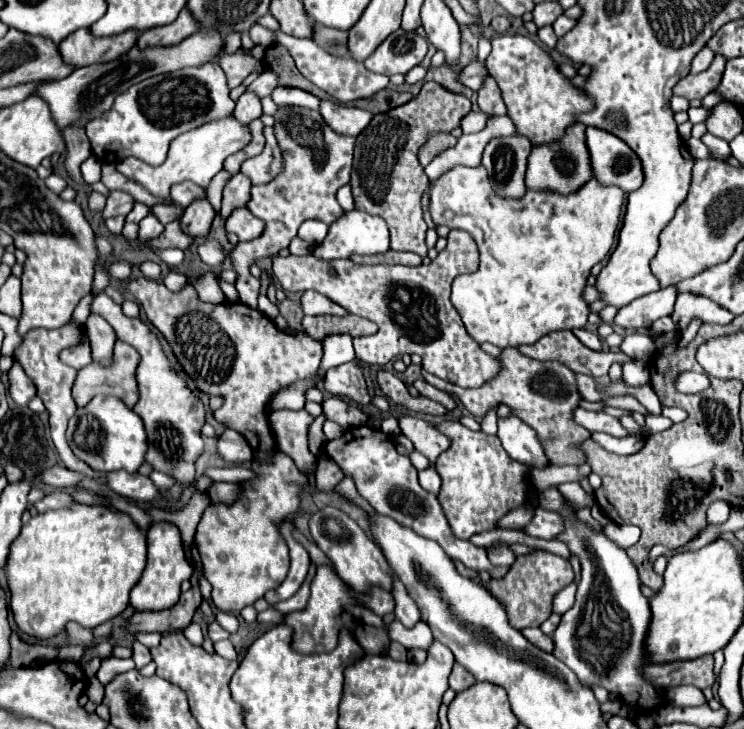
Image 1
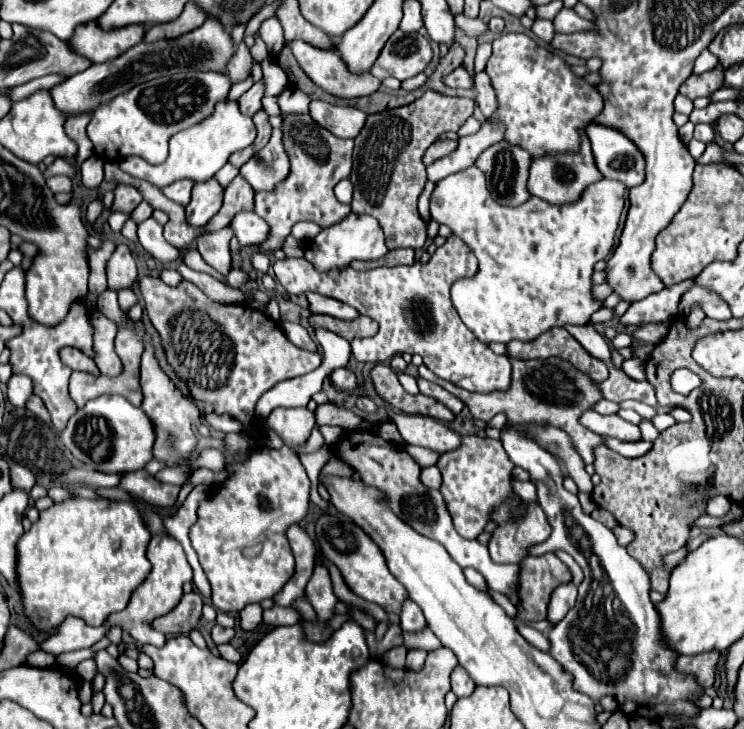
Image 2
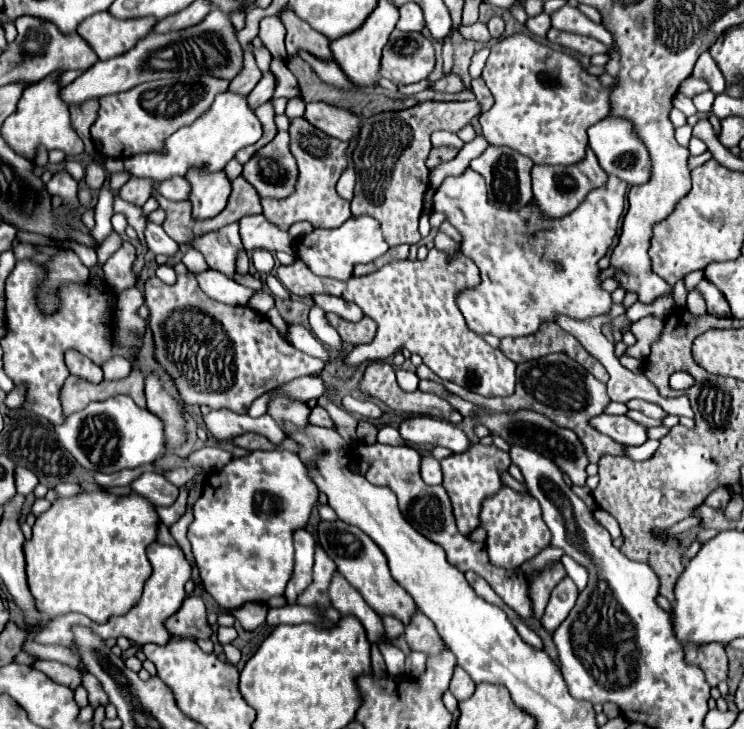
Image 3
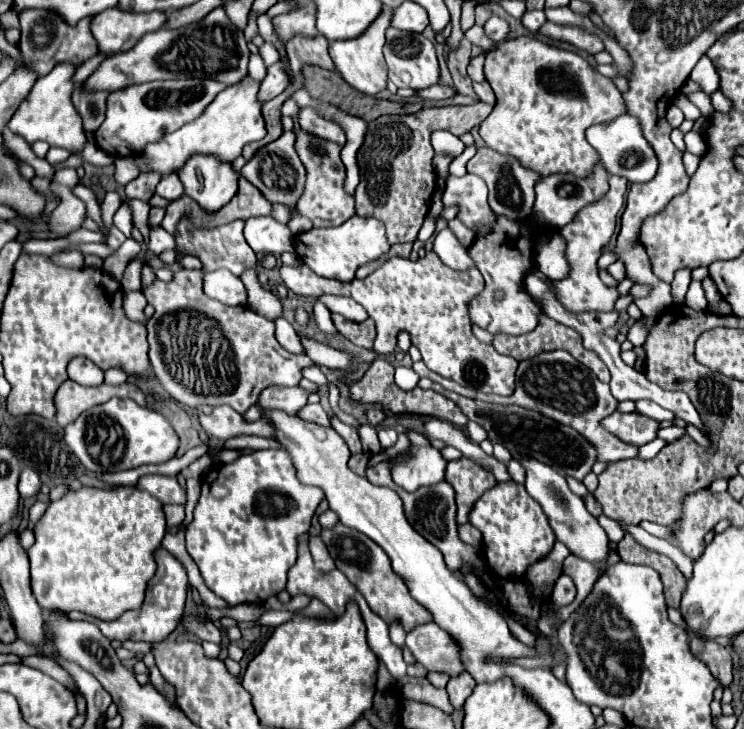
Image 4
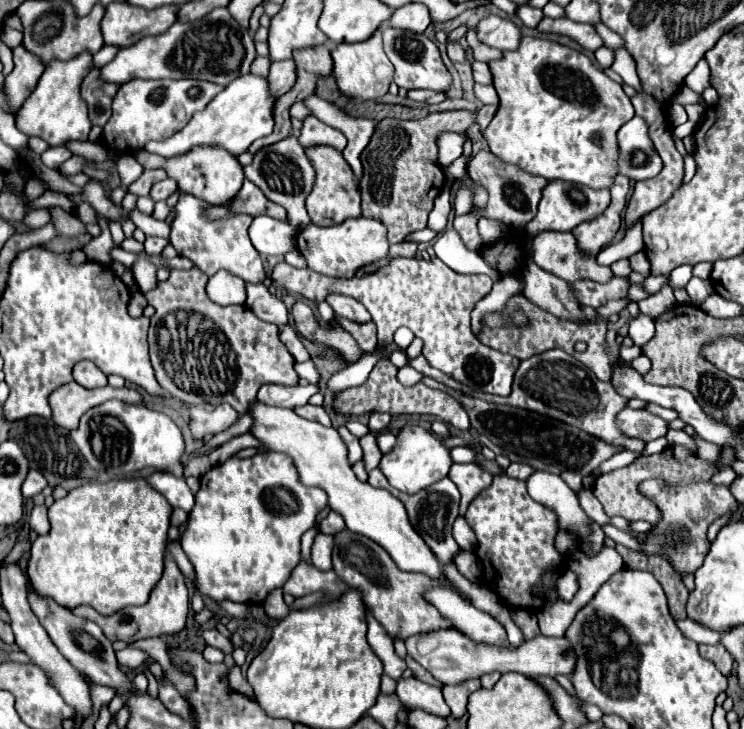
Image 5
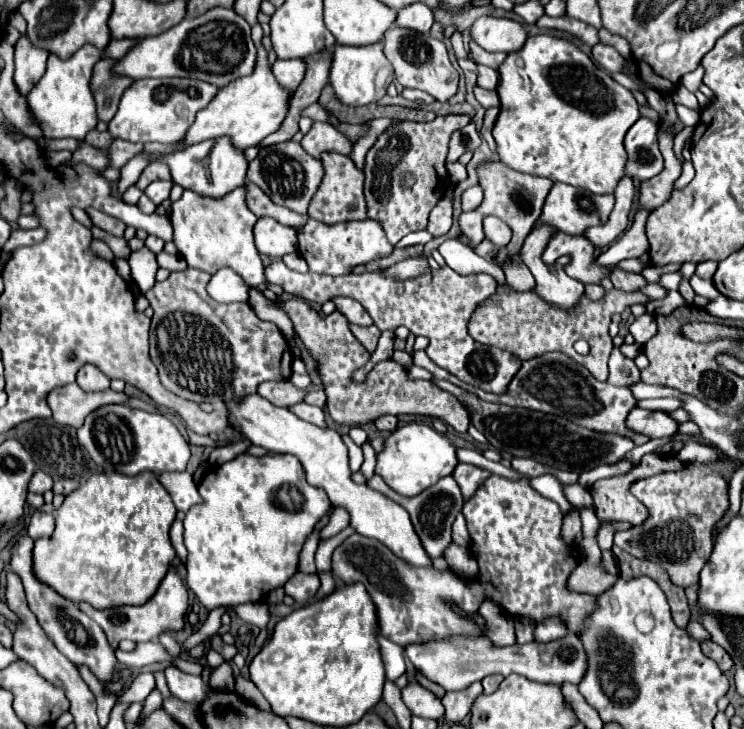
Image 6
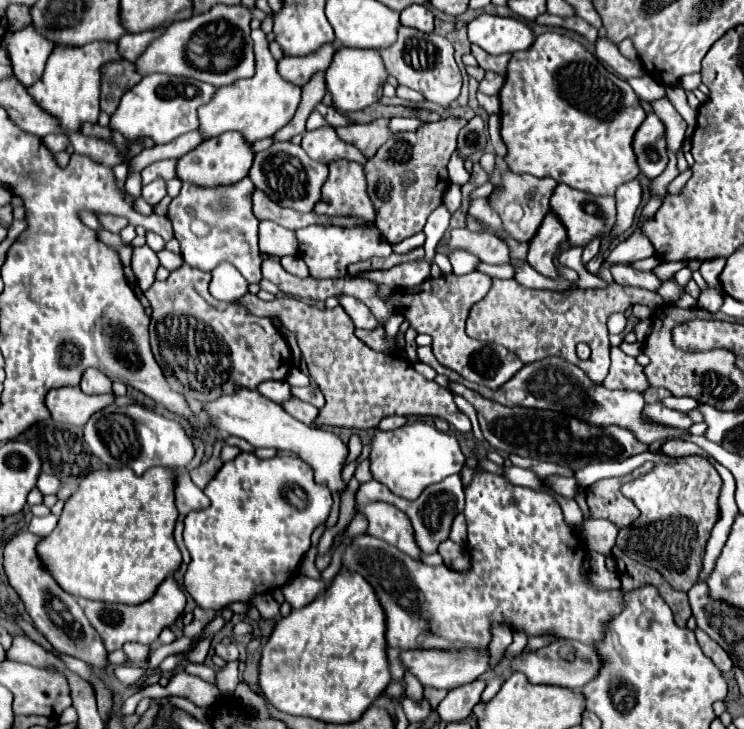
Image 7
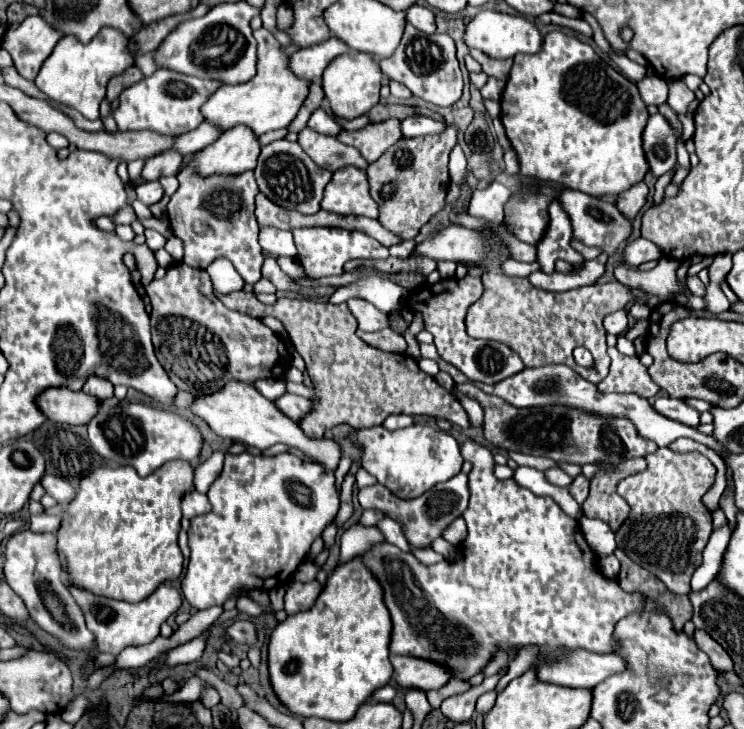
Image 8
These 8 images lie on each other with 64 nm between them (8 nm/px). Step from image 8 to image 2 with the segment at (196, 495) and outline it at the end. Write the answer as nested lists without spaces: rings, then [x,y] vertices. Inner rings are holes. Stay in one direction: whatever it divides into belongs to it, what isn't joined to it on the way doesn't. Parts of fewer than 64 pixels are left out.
[[[144,470],[126,472],[124,480],[120,480],[118,488],[148,504],[156,504],[156,506],[172,506],[182,490],[182,486],[162,484],[162,482],[154,480],[154,476],[150,476]]]

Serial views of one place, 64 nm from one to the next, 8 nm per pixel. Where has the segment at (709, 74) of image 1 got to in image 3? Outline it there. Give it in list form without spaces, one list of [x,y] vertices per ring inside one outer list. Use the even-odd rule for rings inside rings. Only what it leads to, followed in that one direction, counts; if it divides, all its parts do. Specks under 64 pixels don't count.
[[[690,76],[688,80],[684,80],[684,84],[680,86],[680,92],[684,96],[688,96],[688,98],[694,98],[694,96],[698,96],[702,92],[708,92],[708,90],[710,90],[710,84],[706,80],[694,78],[694,76]]]

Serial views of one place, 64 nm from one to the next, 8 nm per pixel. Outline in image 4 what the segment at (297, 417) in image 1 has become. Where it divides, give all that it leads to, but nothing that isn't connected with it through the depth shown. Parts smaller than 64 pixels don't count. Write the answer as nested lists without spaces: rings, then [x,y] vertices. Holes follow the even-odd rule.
[[[270,386],[260,394],[258,404],[264,408],[276,408],[282,412],[288,412],[290,416],[298,416],[300,408],[306,406],[308,392],[302,388],[280,388],[280,386]]]

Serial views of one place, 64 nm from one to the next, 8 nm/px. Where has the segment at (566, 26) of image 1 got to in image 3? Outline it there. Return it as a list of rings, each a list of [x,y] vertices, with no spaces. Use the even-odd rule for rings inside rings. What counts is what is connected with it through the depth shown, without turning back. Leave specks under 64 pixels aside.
[[[566,4],[558,12],[554,12],[550,18],[552,18],[552,26],[556,30],[574,32],[574,34],[586,34],[586,36],[598,38],[606,46],[612,46],[612,34],[602,24],[594,24],[592,20],[588,20],[578,8],[572,8],[572,6]]]

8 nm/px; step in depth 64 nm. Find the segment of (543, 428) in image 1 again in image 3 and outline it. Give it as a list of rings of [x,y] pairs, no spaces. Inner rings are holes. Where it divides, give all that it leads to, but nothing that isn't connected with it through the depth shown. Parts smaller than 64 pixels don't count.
[[[548,354],[544,358],[538,360],[530,360],[530,362],[522,362],[518,364],[518,378],[516,378],[516,390],[512,396],[492,396],[492,398],[484,398],[476,392],[464,390],[462,386],[442,380],[438,378],[432,370],[428,370],[424,364],[420,364],[416,368],[418,378],[426,378],[426,380],[434,380],[446,386],[446,390],[450,390],[452,394],[458,394],[460,398],[476,404],[478,408],[484,408],[492,414],[496,412],[518,412],[518,410],[534,410],[540,412],[542,416],[548,416],[554,424],[570,428],[572,432],[576,432],[576,436],[580,438],[580,442],[584,444],[586,456],[590,462],[598,462],[598,458],[602,454],[624,454],[622,444],[614,442],[612,438],[600,434],[598,430],[594,430],[592,426],[588,426],[588,420],[592,416],[602,414],[604,406],[610,402],[608,394],[606,394],[606,384],[598,382],[590,372],[586,372],[580,364],[576,364],[574,360],[570,360],[566,354]]]

